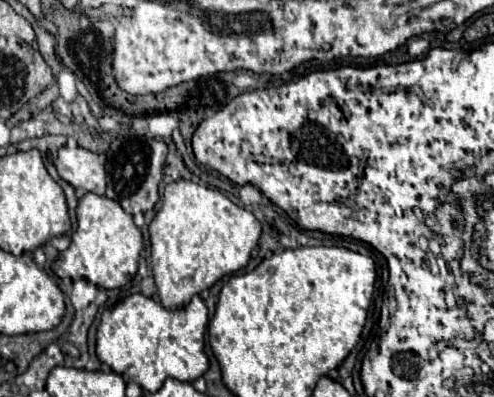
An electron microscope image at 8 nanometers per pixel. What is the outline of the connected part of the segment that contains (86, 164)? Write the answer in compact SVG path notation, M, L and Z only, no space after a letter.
M61 147L55 167L57 173L73 187L105 195L105 169L95 153L83 147Z

